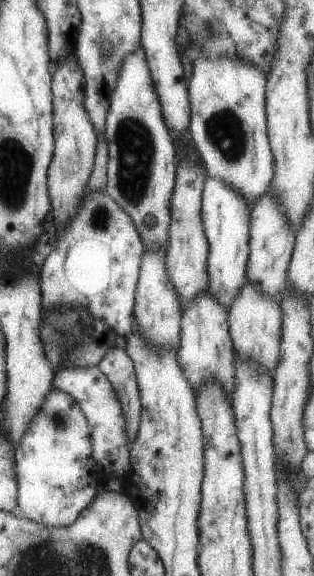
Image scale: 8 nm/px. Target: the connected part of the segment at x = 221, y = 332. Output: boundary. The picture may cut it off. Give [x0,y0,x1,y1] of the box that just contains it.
[178,290,234,398]

